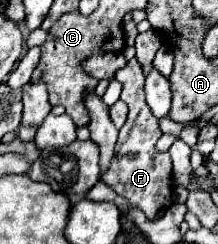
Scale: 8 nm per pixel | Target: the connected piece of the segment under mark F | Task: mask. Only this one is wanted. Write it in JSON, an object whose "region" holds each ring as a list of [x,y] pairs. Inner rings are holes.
{"region":[[[131,59],[125,69],[117,71],[117,81],[123,83],[123,101],[129,105],[129,115],[135,115],[133,127],[129,127],[129,135],[123,143],[117,143],[119,151],[111,161],[111,169],[103,175],[103,183],[107,183],[117,195],[131,201],[131,205],[139,207],[149,221],[155,219],[155,215],[169,207],[173,203],[173,185],[171,185],[171,155],[159,153],[155,149],[155,143],[163,135],[159,129],[159,119],[151,113],[149,105],[145,103],[145,77],[141,71],[141,65],[137,59]]]}

